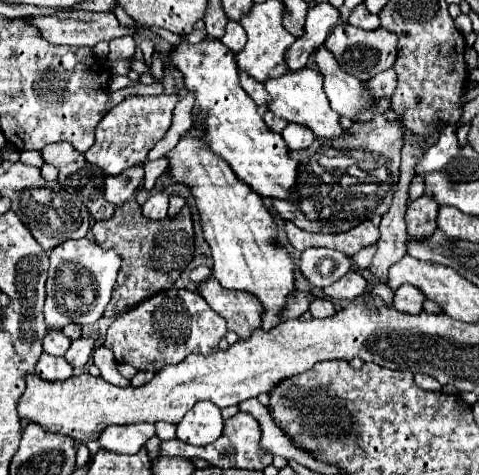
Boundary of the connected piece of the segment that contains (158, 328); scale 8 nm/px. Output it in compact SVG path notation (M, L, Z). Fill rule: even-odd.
M168 289L168 291L162 291L162 293L142 301L140 305L132 307L130 311L118 315L106 333L104 347L108 347L112 353L118 353L118 361L124 361L138 371L160 371L166 365L176 365L176 363L184 361L190 353L202 353L202 355L216 353L218 341L226 335L226 331L228 331L226 321L216 311L212 311L210 305L196 291Z

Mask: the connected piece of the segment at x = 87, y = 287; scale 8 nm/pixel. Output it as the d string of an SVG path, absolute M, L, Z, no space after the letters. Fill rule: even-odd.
M78 239L78 241L64 241L50 253L50 269L48 269L48 281L46 281L46 305L44 305L44 317L48 329L62 329L70 323L76 325L92 325L96 323L108 301L112 287L116 283L116 275L120 269L120 257L112 249L104 251L100 245L96 245L90 239ZM66 293L76 295L90 295L90 313L68 313L66 307L60 303Z

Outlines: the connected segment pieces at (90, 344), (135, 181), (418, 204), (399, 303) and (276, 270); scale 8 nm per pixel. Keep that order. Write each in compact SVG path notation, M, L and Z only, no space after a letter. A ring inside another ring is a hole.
M92 331L90 337L80 337L76 341L72 341L70 349L64 353L66 361L76 367L76 369L82 369L90 363L90 357L98 345L98 339L100 339L100 331Z
M136 165L116 177L106 177L106 201L116 207L126 203L142 184L144 175L143 165Z
M426 193L414 199L406 211L406 227L408 233L416 239L426 239L436 231L436 215L438 203L434 197L426 197Z
M402 285L394 291L394 307L402 313L410 313L410 315L420 313L424 301L426 301L424 293L414 285Z
M192 125L186 135L180 137L178 145L168 151L168 177L174 183L190 187L196 199L204 241L210 245L214 261L214 279L226 289L246 291L258 297L262 303L262 325L260 329L274 329L286 309L286 299L296 291L294 287L294 261L284 245L278 241L276 221L262 197L246 187L246 183L234 177L234 171L226 161L204 145L204 129Z

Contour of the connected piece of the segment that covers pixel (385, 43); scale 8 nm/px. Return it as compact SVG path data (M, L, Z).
M340 23L336 25L326 43L324 43L332 53L334 57L338 57L338 63L342 65L342 69L346 69L348 73L356 75L360 81L368 81L372 79L376 73L384 71L384 69L390 69L396 61L396 53L398 53L398 37L386 29L374 29L374 31L364 31L364 29L358 29L358 27L352 27L348 23Z

